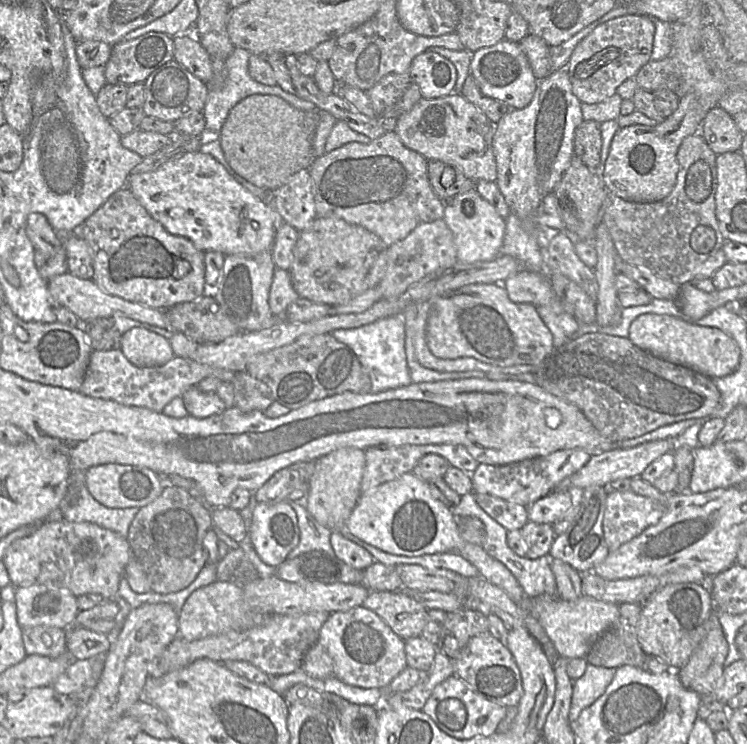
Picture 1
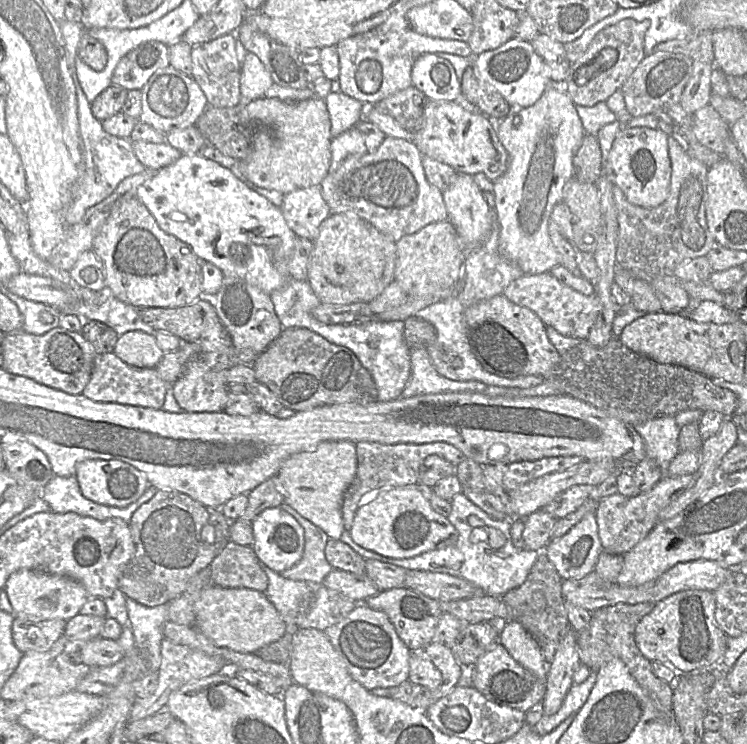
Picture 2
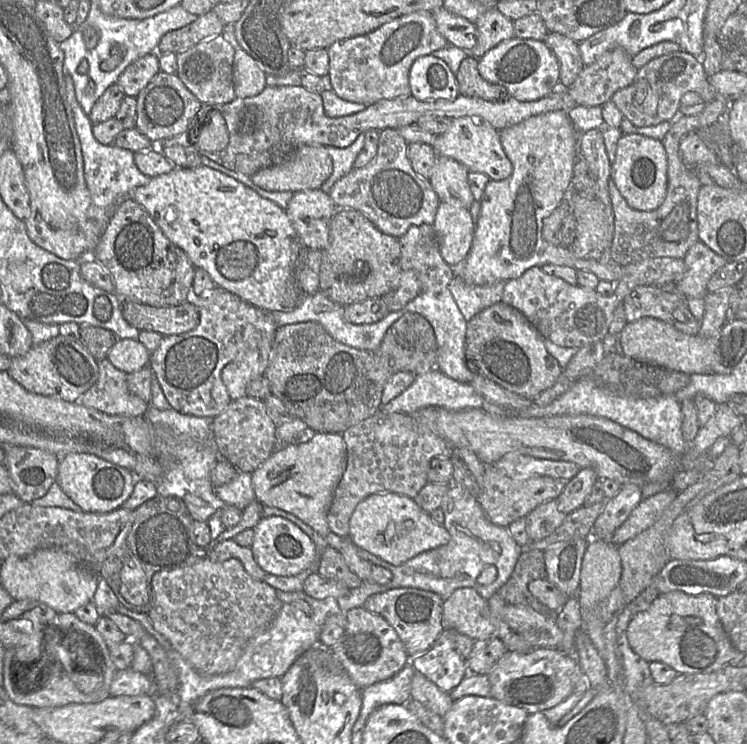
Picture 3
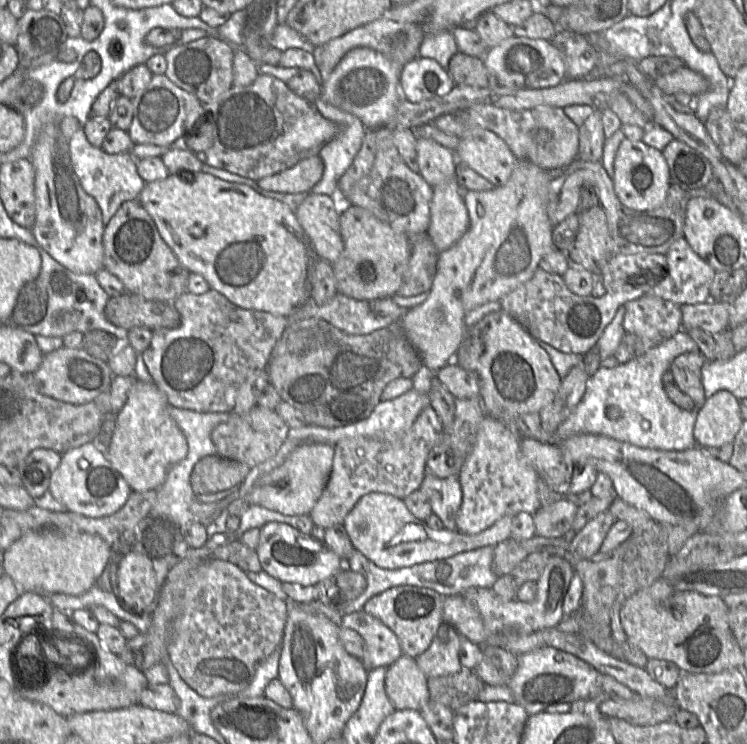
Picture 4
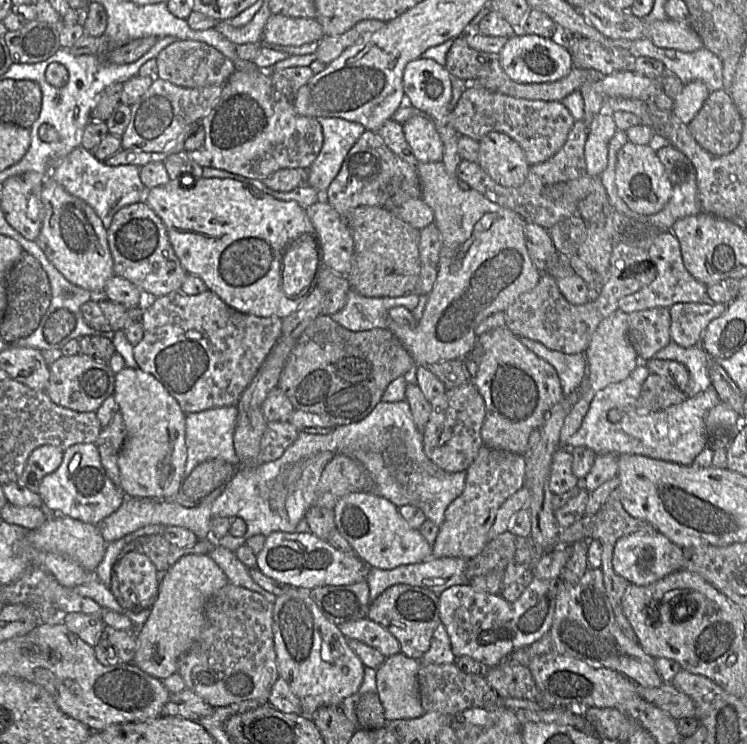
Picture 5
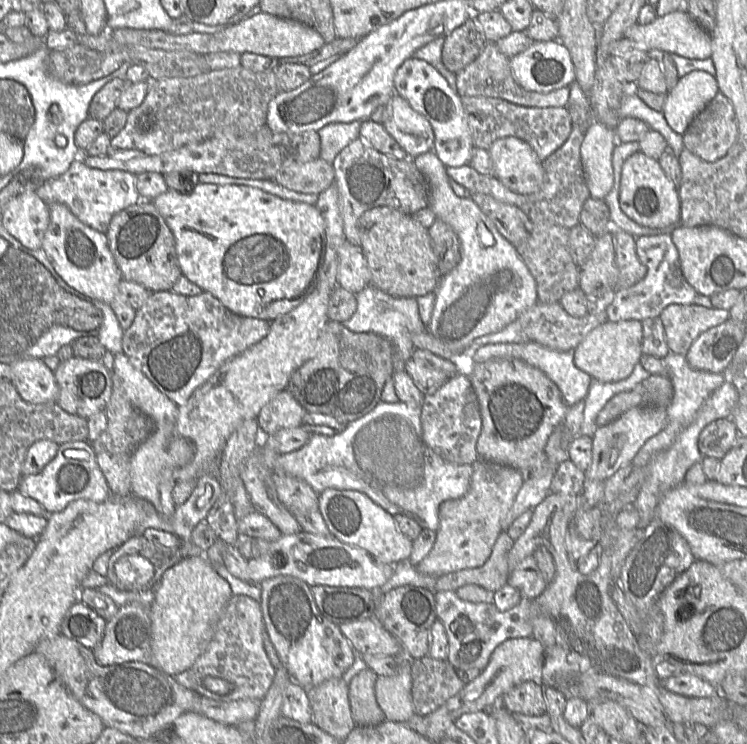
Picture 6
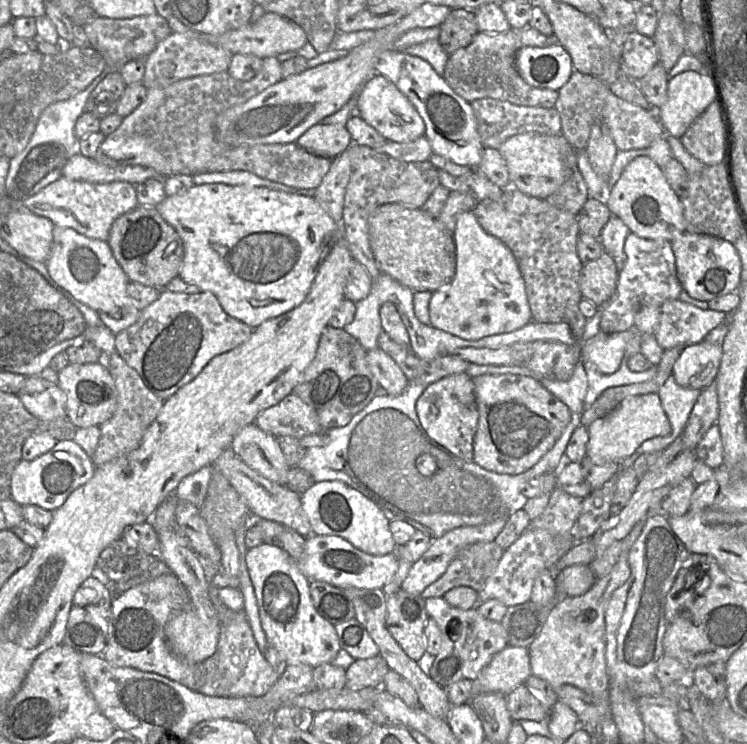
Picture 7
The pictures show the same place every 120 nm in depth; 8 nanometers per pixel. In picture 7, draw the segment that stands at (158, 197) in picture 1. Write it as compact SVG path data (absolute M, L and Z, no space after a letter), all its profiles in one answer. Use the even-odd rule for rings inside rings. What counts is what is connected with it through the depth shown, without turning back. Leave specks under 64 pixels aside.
M224 183L194 185L183 193L166 196L156 208L162 218L175 228L183 241L184 258L179 276L185 282L196 285L200 291L214 294L228 315L247 324L253 329L256 329L260 324L271 318L293 310L305 300L325 257L334 243L343 237L342 228L337 226L315 197L291 194L265 187L229 185Z

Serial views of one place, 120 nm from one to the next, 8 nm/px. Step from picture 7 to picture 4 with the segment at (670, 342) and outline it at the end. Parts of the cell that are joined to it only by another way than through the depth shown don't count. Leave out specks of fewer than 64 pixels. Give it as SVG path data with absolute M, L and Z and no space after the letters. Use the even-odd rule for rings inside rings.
M731 303L680 305L682 329L701 328L712 336L728 328Z

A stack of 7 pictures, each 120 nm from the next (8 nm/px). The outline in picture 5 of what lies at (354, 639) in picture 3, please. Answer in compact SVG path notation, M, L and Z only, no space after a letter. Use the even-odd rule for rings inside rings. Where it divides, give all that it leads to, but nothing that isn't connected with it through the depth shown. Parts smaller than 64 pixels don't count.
M368 617L338 625L347 639L356 639L375 648L386 658L401 652L399 641L380 624Z

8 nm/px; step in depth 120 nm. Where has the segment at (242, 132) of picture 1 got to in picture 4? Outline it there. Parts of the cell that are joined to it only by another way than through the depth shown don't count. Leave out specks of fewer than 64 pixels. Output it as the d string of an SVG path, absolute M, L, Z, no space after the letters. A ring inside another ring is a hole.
M314 155L291 168L257 180L257 184L264 190L279 193L309 193L322 178L323 171L322 159Z

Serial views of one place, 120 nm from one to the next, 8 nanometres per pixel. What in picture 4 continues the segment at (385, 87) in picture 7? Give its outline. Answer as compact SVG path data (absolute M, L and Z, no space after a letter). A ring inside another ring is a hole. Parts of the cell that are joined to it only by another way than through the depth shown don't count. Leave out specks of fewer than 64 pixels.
M418 137L416 152L418 173L431 187L455 177L457 158L452 150L432 139Z

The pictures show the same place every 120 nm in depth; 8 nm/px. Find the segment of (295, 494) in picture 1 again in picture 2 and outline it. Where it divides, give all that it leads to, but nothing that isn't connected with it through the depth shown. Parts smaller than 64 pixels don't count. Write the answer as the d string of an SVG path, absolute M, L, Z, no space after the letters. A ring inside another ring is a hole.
M273 476L248 493L247 507L238 519L251 523L263 510L279 507L283 503L281 482Z

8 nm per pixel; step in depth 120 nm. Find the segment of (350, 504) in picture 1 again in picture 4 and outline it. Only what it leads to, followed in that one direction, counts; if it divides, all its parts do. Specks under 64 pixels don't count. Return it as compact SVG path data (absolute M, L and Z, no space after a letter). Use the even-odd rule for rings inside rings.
M308 442L300 445L282 465L254 483L247 502L284 515L310 515L329 479L334 455L335 447L331 444Z

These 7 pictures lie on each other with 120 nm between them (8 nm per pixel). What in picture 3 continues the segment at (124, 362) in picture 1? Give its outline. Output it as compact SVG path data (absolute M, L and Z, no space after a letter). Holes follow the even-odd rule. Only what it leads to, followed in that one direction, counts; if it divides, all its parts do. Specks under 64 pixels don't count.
M108 358L98 361L98 379L79 401L86 407L109 415L140 417L150 402L132 394L127 387L127 373L117 369Z

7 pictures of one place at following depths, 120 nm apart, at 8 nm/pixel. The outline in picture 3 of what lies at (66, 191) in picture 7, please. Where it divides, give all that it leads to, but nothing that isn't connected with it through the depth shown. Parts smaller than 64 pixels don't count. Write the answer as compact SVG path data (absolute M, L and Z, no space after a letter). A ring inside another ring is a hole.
M65 72L65 83L67 99L73 111L75 128L81 144L84 178L91 196L87 217L90 221L100 221L100 219L105 221L105 216L108 217L108 214L120 201L131 197L134 189L145 185L150 178L136 166L134 152L114 144L103 145L95 139L92 132L93 123L77 101L73 79L67 72Z

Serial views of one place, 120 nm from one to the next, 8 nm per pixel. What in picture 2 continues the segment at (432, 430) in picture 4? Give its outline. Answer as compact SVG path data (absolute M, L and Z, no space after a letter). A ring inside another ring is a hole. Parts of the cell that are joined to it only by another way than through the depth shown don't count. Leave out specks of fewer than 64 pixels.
M361 441L355 444L357 452L357 472L354 480L345 492L342 504L342 518L345 531L350 531L355 513L370 493L378 489L387 489L407 485L419 485L419 470L422 462L430 455L438 455L457 466L467 457L455 446L446 442L425 444L381 444Z

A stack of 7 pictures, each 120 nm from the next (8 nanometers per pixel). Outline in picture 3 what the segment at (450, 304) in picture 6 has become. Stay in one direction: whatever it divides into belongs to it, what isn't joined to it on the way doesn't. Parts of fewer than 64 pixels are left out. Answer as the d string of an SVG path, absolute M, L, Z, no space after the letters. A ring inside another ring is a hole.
M555 110L555 111L546 112L540 115L531 116L516 124L513 124L511 126L508 126L500 130L500 141L507 157L511 161L512 173L508 178L504 180L489 180L489 182L486 184L483 195L479 201L480 212L479 212L479 217L477 219L477 222L475 224L475 230L474 230L470 251L461 262L459 262L458 264L452 267L454 277L460 278L468 284L484 286L484 285L491 285L498 281L506 282L508 280L518 278L527 269L534 266L541 267L545 264L554 264L554 265L561 265L561 266L569 266L576 270L581 270L581 269L587 270L589 272L594 273L599 278L599 280L607 280L612 283L615 283L620 279L622 275L622 266L615 263L608 257L608 251L607 251L607 255L600 259L580 258L580 257L577 257L569 247L564 247L562 245L553 245L548 241L546 241L542 235L544 219L547 218L554 211L554 209L559 205L561 200L564 198L565 192L570 189L571 179L573 175L573 166L574 166L577 154L579 153L579 135L578 134L579 132L577 131L571 119L569 118L568 113L564 110Z

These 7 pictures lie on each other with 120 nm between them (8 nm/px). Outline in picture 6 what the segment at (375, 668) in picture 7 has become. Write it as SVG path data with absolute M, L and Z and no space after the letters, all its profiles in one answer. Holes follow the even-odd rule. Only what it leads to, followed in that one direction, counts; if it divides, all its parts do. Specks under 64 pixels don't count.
M366 668L347 683L350 712L356 727L375 726L385 721L375 698L376 680L377 674Z

